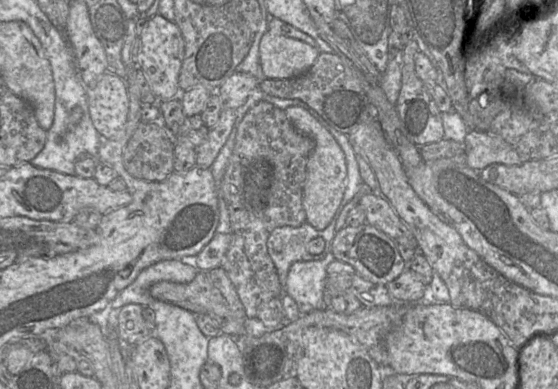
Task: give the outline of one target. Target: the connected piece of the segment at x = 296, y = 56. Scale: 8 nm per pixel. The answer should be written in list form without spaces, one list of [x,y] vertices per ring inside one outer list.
[[[267,31],[259,44],[261,75],[270,79],[293,79],[306,73],[320,51],[301,40]]]

